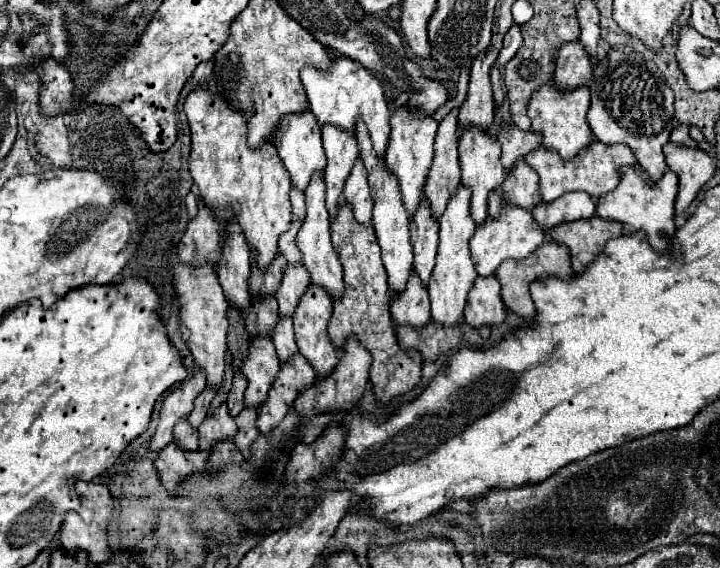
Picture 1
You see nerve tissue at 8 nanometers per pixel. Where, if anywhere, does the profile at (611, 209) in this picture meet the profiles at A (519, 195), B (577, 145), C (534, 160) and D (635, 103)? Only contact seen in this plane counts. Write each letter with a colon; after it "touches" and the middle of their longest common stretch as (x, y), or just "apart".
A: apart
B: apart
C: touches (619, 181)
D: touches (648, 173)

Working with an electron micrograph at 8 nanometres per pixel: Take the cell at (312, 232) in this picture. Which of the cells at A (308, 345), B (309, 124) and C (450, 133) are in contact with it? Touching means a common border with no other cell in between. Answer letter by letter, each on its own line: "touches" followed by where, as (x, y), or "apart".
A: touches (323, 289)
B: touches (311, 178)
C: apart

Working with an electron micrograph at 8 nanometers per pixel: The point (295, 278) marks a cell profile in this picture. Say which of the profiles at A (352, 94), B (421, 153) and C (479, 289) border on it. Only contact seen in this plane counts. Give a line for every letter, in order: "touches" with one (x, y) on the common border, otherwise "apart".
A: apart
B: apart
C: apart

